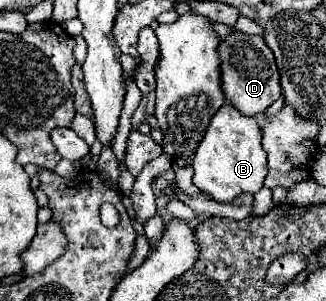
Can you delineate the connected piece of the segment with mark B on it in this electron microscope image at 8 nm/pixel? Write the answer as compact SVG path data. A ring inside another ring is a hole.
M224 104L212 118L198 150L194 152L194 186L204 192L210 200L228 204L240 194L256 194L264 186L264 178L268 174L266 152L260 144L262 134L258 120L252 116L244 116L234 106Z

